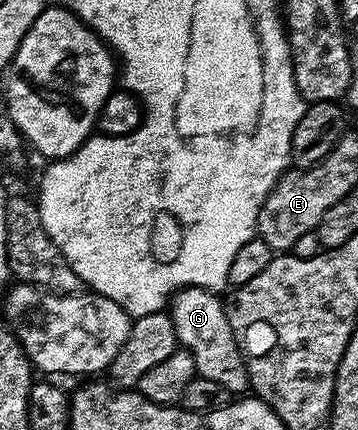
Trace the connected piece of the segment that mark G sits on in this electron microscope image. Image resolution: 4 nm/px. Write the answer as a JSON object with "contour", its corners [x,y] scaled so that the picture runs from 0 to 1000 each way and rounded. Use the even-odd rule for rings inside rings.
{"contour":[[[525,665],[514,674],[492,677],[475,702],[492,793],[542,828],[556,877],[620,893],[620,902],[631,902],[651,921],[682,921],[698,907],[693,858],[670,802],[631,744],[626,702],[603,693],[612,691],[595,677],[550,665]]]}

